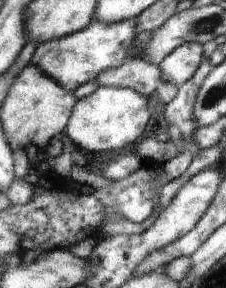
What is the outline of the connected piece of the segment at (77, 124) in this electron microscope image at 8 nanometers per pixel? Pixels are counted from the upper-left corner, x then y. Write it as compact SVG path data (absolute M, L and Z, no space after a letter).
M100 85L95 92L76 101L65 128L74 146L90 152L106 152L120 150L142 136L146 124L150 120L148 99L139 92L128 88L114 88Z

